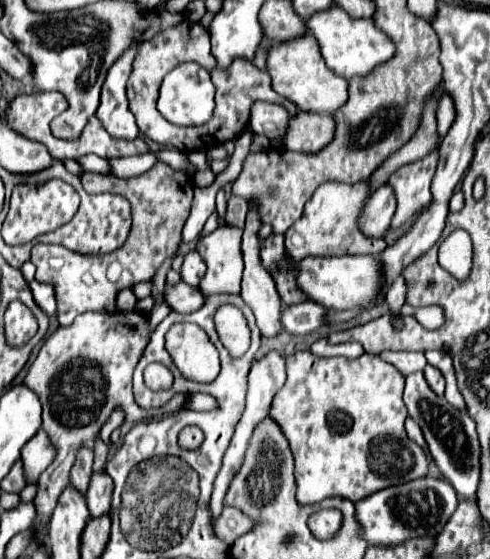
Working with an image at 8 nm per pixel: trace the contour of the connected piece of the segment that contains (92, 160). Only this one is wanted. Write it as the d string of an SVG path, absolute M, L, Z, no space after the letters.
M85 155L79 159L83 171L93 171L93 173L111 173L111 167L109 167L109 161L107 159L101 159L97 155Z

